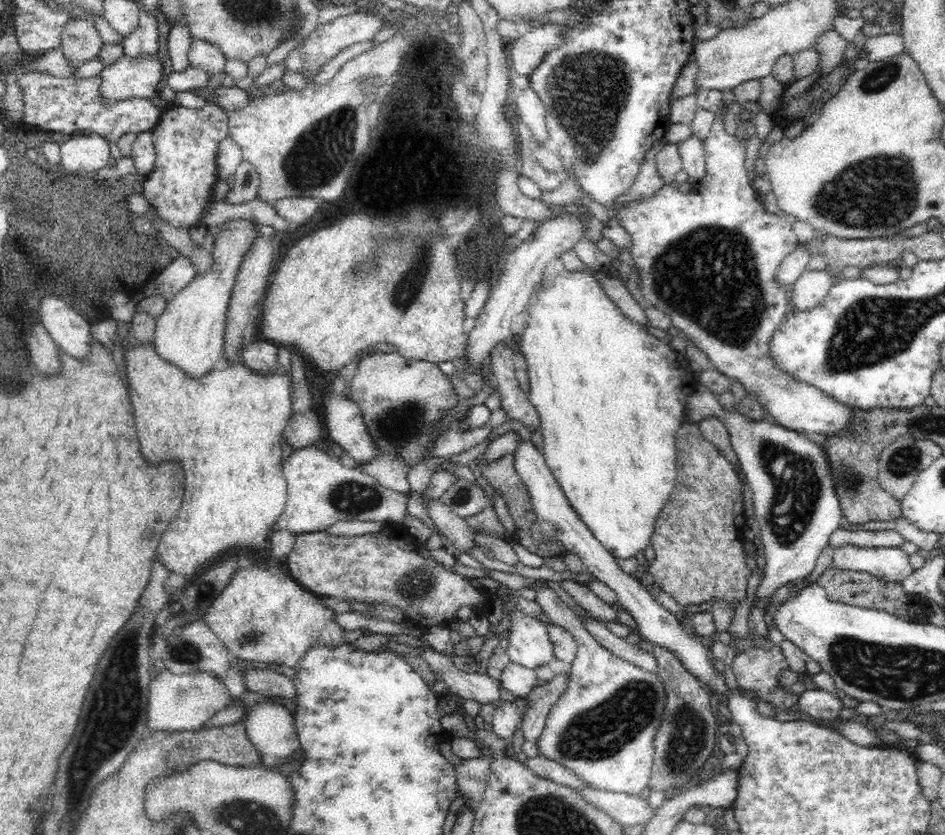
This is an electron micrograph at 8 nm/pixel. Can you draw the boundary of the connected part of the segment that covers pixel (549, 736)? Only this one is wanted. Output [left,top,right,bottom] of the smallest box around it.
[535,588,666,796]

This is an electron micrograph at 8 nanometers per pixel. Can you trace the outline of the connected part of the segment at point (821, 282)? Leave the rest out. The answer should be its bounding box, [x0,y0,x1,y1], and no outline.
[789,271,834,312]

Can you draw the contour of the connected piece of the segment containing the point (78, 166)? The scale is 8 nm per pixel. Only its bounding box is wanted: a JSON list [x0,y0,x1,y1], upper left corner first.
[60,135,111,174]

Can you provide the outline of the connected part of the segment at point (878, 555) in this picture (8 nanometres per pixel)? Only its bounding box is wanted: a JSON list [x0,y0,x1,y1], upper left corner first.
[833,544,913,583]

